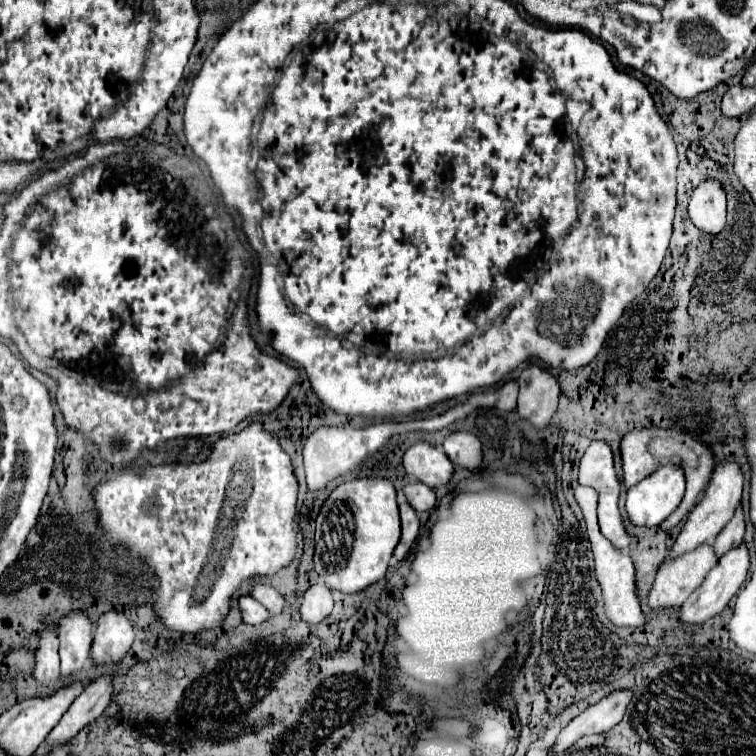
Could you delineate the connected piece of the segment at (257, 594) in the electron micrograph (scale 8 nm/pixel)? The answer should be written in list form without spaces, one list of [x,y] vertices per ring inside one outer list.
[[[254,585],[252,597],[256,601],[260,601],[272,615],[280,615],[284,611],[284,605],[286,605],[284,597],[276,589],[272,589],[268,585]]]

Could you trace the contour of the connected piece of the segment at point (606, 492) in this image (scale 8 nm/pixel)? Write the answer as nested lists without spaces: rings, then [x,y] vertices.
[[[594,441],[588,451],[584,453],[582,461],[580,461],[580,477],[578,481],[586,487],[596,489],[598,493],[598,523],[600,523],[600,531],[602,535],[616,547],[616,549],[626,549],[630,543],[630,535],[624,531],[622,527],[622,519],[620,519],[620,511],[618,511],[618,493],[620,493],[620,483],[616,479],[614,473],[614,459],[612,459],[612,451],[606,443],[602,441]]]

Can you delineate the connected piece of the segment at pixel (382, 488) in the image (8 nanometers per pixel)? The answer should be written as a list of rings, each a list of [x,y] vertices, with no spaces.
[[[354,479],[346,481],[332,491],[326,503],[320,509],[316,519],[316,551],[314,551],[314,565],[316,573],[322,583],[330,585],[334,591],[342,591],[346,595],[360,593],[366,587],[384,579],[388,571],[388,561],[398,545],[400,539],[400,517],[396,505],[396,491],[394,485],[386,479]]]

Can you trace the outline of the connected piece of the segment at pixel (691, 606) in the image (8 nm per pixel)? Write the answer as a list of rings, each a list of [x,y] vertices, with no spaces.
[[[744,545],[732,549],[730,553],[726,553],[718,563],[716,567],[706,575],[706,581],[686,599],[686,603],[680,607],[680,621],[682,623],[688,623],[688,625],[694,625],[694,623],[704,623],[708,621],[710,617],[718,615],[726,605],[728,601],[736,595],[736,591],[740,589],[740,585],[744,583],[746,579],[746,573],[748,573],[748,567],[750,567],[750,557],[748,557],[748,551]]]

